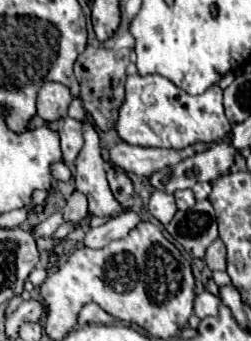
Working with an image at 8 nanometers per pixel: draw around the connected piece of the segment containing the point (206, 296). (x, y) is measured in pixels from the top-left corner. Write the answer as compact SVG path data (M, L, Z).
M203 291L195 297L195 309L193 311L199 319L205 319L209 315L215 315L217 307L219 307L219 299L215 295L211 295L209 291Z

